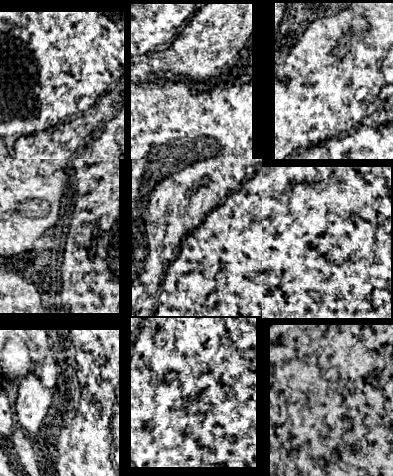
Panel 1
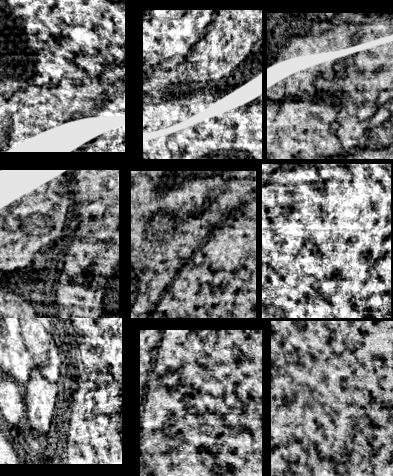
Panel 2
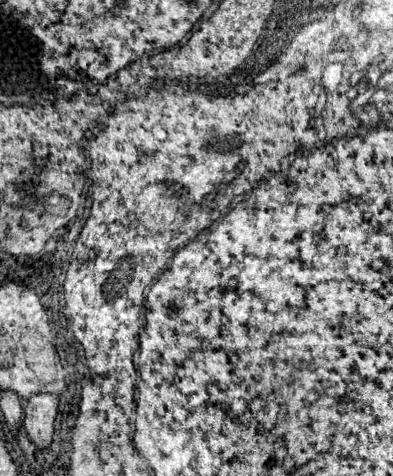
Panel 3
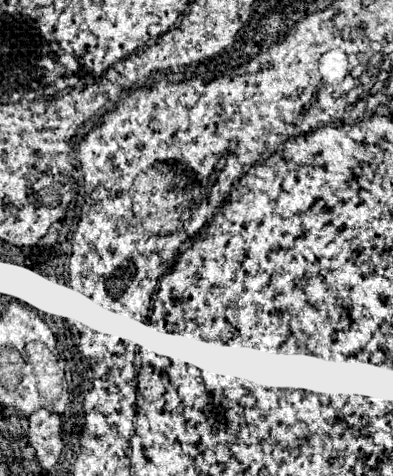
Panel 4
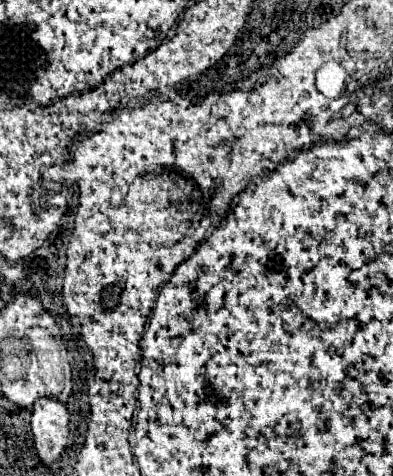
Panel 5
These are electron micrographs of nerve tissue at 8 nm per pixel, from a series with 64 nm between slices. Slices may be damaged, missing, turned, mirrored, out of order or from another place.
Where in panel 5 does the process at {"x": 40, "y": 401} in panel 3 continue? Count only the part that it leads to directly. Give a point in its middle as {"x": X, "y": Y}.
{"x": 50, "y": 418}

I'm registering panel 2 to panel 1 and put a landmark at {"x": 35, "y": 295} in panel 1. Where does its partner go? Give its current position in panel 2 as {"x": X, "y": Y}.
{"x": 30, "y": 315}

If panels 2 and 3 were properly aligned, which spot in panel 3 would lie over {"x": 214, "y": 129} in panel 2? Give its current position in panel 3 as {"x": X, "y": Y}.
{"x": 208, "y": 115}

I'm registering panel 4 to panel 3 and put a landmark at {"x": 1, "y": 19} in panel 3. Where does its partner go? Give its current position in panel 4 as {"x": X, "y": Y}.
{"x": 6, "y": 16}

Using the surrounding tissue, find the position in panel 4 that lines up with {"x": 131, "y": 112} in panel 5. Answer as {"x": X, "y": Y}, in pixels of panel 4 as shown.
{"x": 133, "y": 101}

